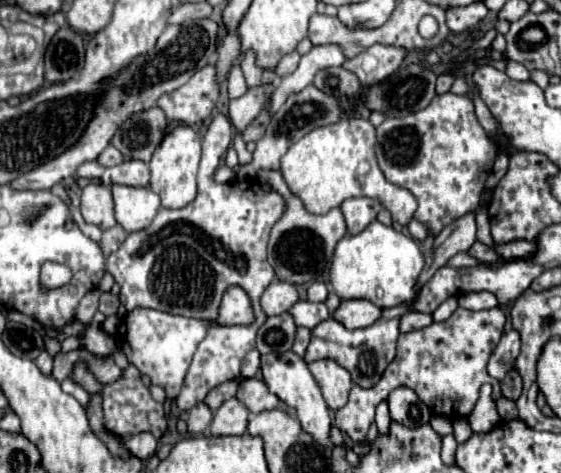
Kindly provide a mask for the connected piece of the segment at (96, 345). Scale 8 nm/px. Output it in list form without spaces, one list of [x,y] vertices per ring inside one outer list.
[[[89,326],[85,330],[85,334],[81,334],[83,338],[83,348],[87,348],[89,352],[93,352],[95,356],[109,356],[115,350],[115,342],[113,338],[109,338],[103,330],[99,330],[97,326]]]

